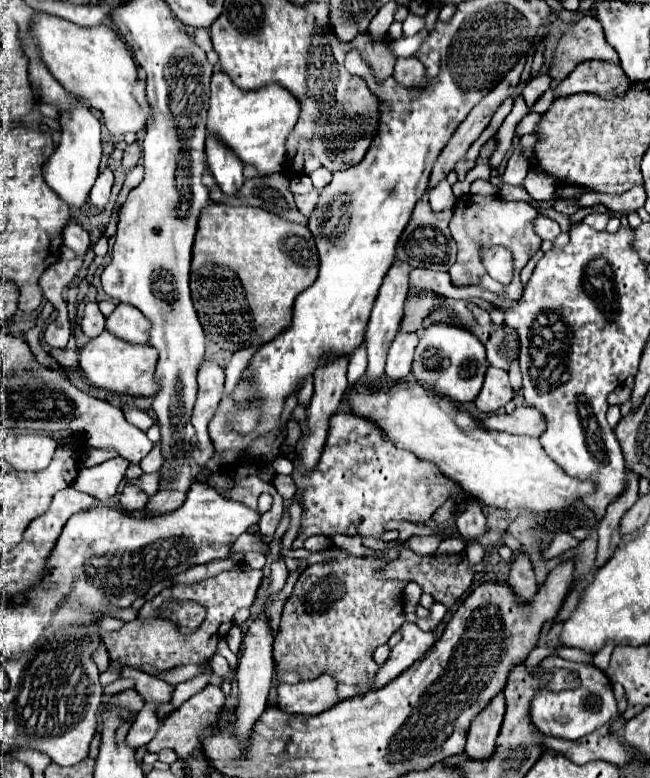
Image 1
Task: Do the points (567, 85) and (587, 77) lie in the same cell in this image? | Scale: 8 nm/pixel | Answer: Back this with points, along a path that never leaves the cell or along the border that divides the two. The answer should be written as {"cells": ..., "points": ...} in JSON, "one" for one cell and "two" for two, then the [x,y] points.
{"cells":"one","points":[[575,77]]}

